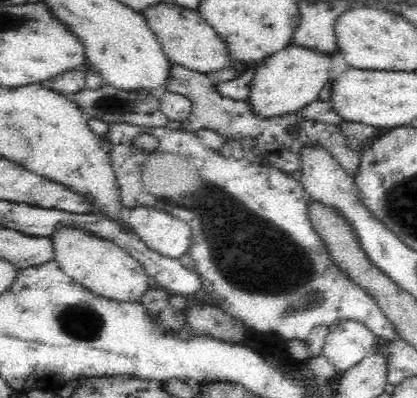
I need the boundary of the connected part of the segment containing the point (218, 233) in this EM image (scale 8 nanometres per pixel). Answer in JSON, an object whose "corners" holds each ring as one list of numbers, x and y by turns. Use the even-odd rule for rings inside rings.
{"corners":[[113,122,109,123,109,130,101,136,101,139,111,144,108,156,118,181,118,193,123,208,130,209,137,206,156,208,190,224,193,244,190,246,189,254,194,260,193,270,199,275,204,290,214,299,214,305,223,308,231,317,240,319,258,333,274,333,284,340,305,342,314,328,329,327,342,318,365,324,378,343,386,341,390,343,399,338,390,320,374,301,374,297,370,296,366,289,356,285,349,275,338,267,335,260,330,259,325,242,310,223,310,197,300,180,292,179,289,173,278,170,278,167,264,164,254,151,246,150,237,140,226,138,212,129,186,132,181,127,172,130,165,126,152,128],[138,134,155,136,159,142,158,152,173,153,190,161,192,166,188,168,194,172,188,172,188,168,184,167,182,174,190,174,190,178,186,179,198,183,196,190,188,192,185,199,181,200,158,198,146,192,146,186,141,178,143,164,148,160,149,153,132,145,134,136],[310,292,317,292,319,303,314,306,308,306,308,303,302,305]]}

